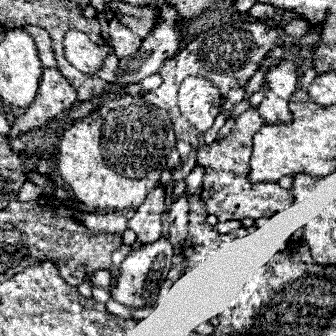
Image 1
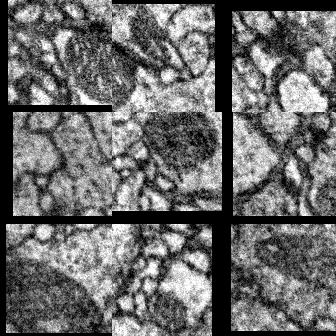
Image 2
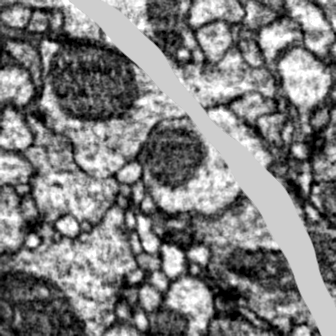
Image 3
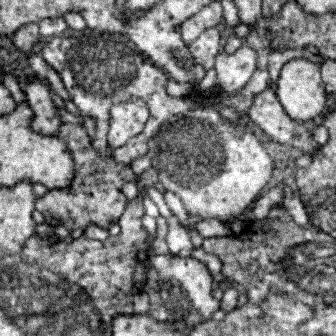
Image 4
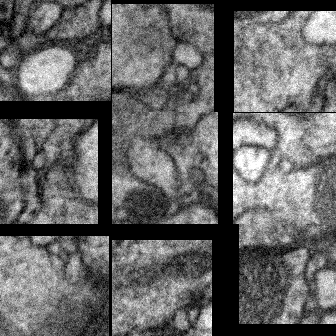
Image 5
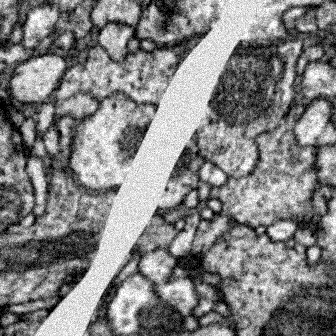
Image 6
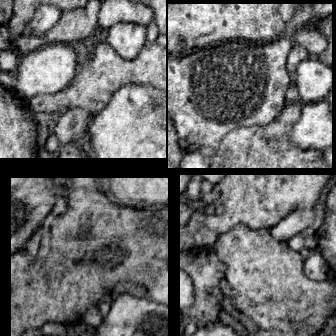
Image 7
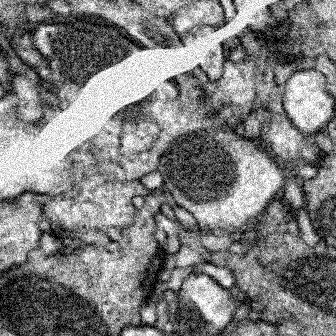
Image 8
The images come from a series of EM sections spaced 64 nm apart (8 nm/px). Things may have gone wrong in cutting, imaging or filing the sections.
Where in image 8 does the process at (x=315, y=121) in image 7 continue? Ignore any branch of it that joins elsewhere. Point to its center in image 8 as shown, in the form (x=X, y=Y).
(x=30, y=109)

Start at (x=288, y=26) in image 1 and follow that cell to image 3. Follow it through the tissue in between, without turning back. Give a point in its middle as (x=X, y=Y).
(x=16, y=17)

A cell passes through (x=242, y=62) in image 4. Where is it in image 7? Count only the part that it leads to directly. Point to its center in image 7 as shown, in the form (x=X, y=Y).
(x=217, y=88)

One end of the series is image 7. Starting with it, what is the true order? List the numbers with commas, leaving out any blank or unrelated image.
7, 5, 6, 3, 2, 8, 4, 1

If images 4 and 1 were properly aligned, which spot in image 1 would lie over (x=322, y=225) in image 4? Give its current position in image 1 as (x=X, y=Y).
(x=1, y=207)

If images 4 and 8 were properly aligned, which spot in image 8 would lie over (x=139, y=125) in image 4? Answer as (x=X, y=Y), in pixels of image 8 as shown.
(x=152, y=141)

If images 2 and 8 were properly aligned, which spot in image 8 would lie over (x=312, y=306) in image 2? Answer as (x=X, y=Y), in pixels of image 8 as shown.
(x=322, y=331)

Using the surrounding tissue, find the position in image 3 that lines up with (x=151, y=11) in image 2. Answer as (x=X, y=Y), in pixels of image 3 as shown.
(x=171, y=0)

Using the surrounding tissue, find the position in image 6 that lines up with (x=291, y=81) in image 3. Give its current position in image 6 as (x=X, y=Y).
(x=45, y=83)

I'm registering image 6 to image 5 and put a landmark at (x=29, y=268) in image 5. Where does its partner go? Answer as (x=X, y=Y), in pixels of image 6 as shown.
(x=268, y=264)

